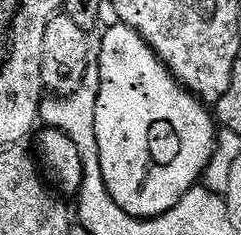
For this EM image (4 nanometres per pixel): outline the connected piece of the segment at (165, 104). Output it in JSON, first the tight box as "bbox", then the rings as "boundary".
{"bbox":[94,23,218,219],"boundary":[[[112,23],[112,26],[105,31],[104,38],[100,41],[100,49],[98,45],[98,57],[99,53],[100,86],[98,87],[98,103],[94,111],[94,135],[98,139],[98,155],[102,163],[102,179],[110,191],[114,203],[118,203],[118,207],[122,207],[122,211],[126,211],[126,215],[143,217],[145,219],[157,217],[173,209],[191,189],[197,188],[198,182],[203,178],[204,169],[210,163],[211,156],[214,155],[218,132],[217,122],[214,120],[209,106],[205,105],[203,101],[198,100],[194,94],[188,92],[173,77],[171,71],[161,63],[158,55],[142,39],[142,35],[138,35],[138,31],[134,31],[128,25]]]}

